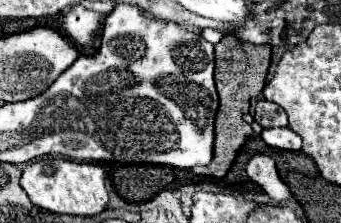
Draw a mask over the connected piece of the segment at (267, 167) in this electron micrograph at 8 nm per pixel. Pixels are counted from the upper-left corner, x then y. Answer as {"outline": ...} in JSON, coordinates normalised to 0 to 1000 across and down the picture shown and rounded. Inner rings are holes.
{"outline":[[[745,691],[727,735],[721,735],[721,780],[733,789],[739,816],[751,816],[792,888],[827,906],[839,888],[850,888],[850,852],[845,834],[821,807],[809,735],[792,700],[780,691]]]}

